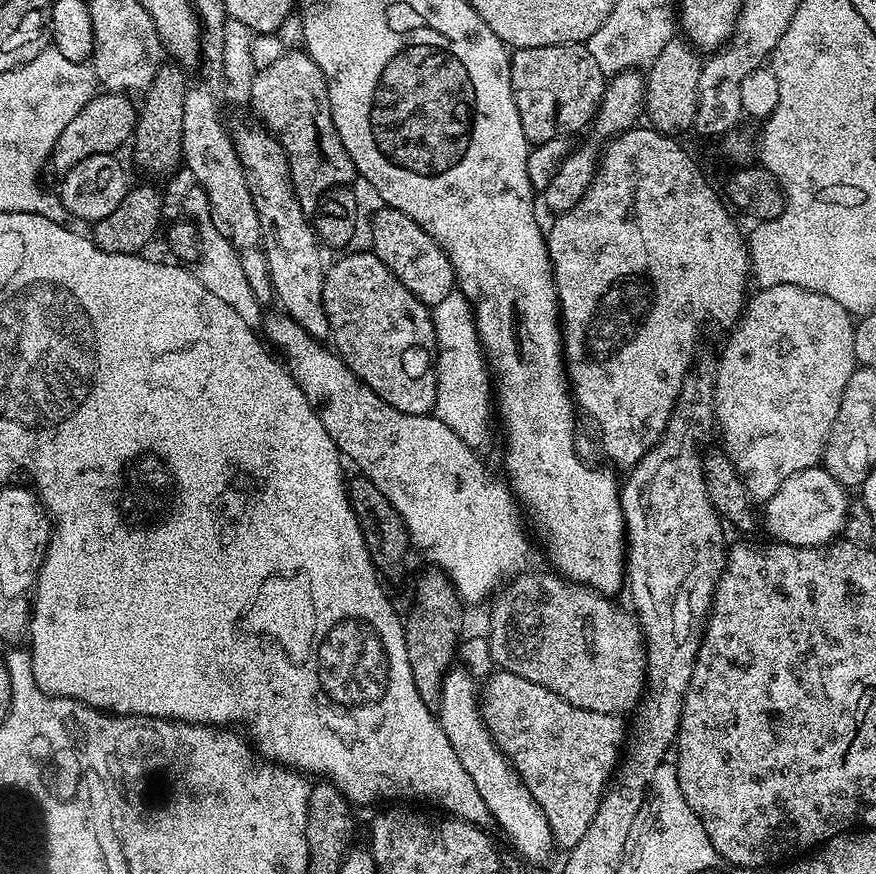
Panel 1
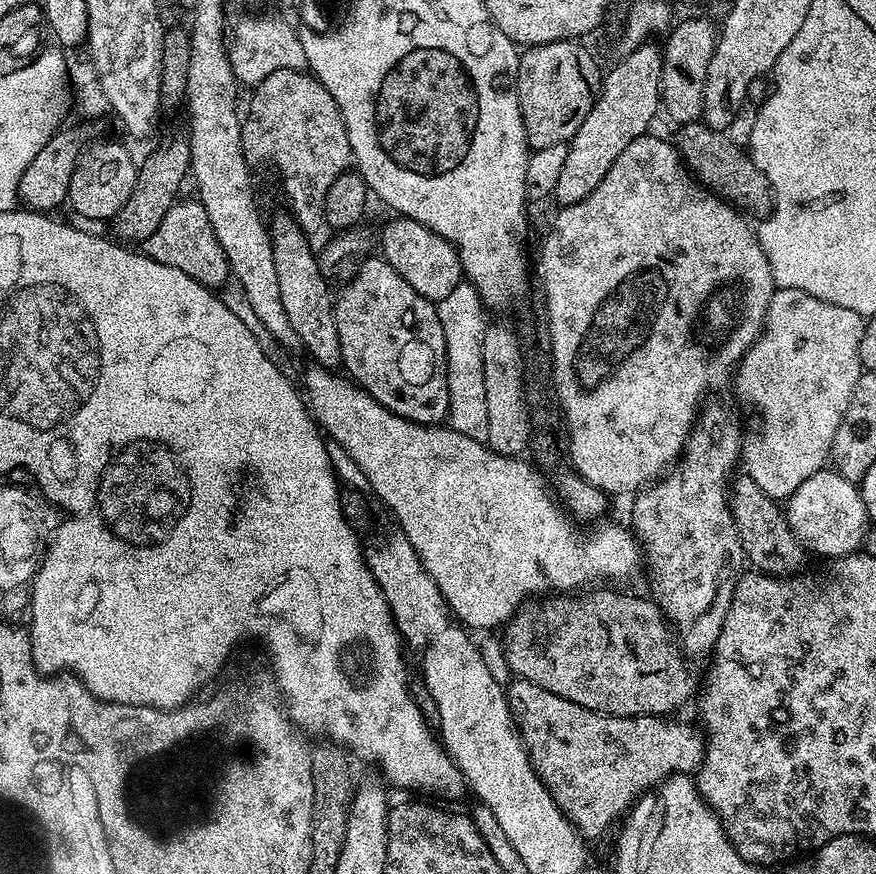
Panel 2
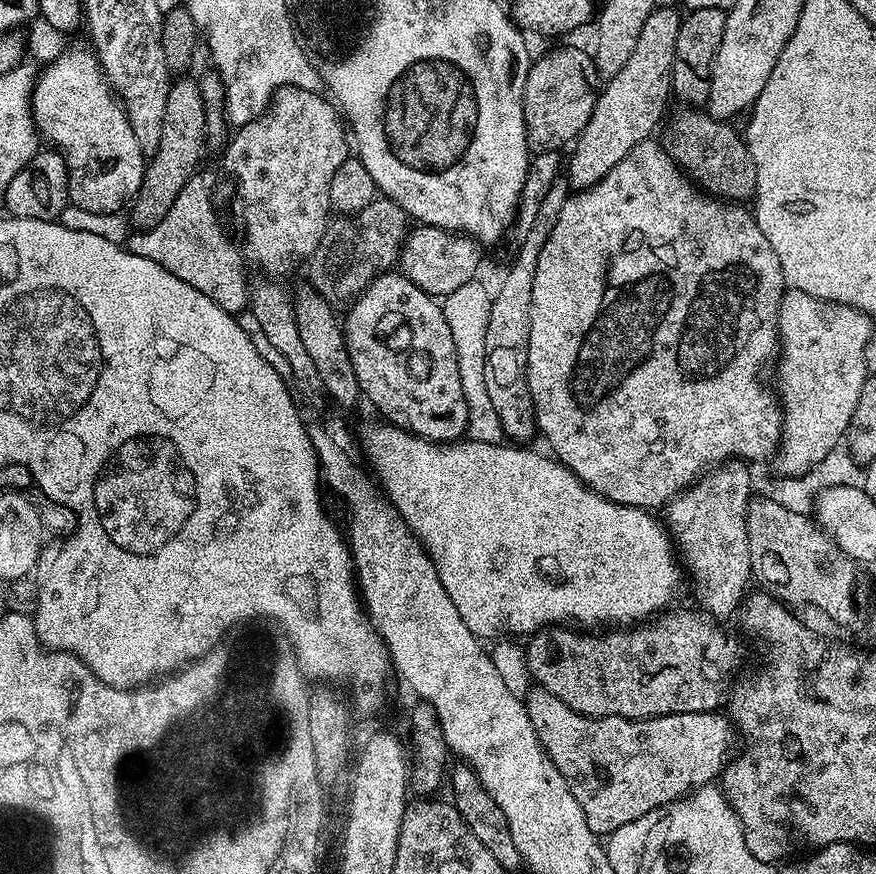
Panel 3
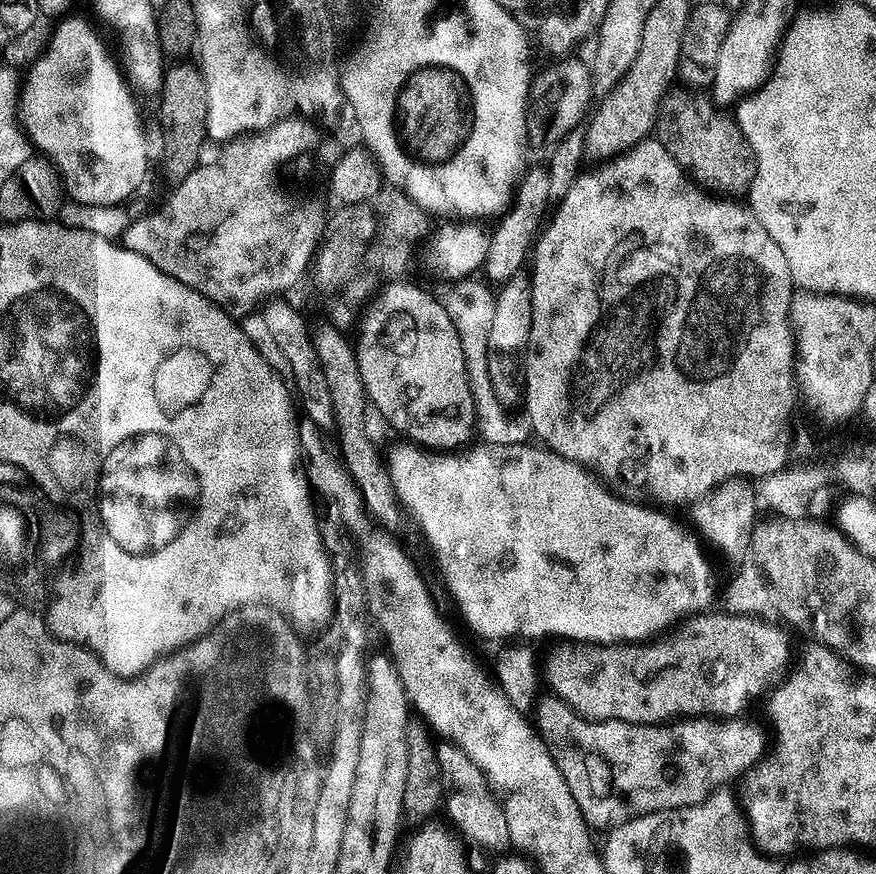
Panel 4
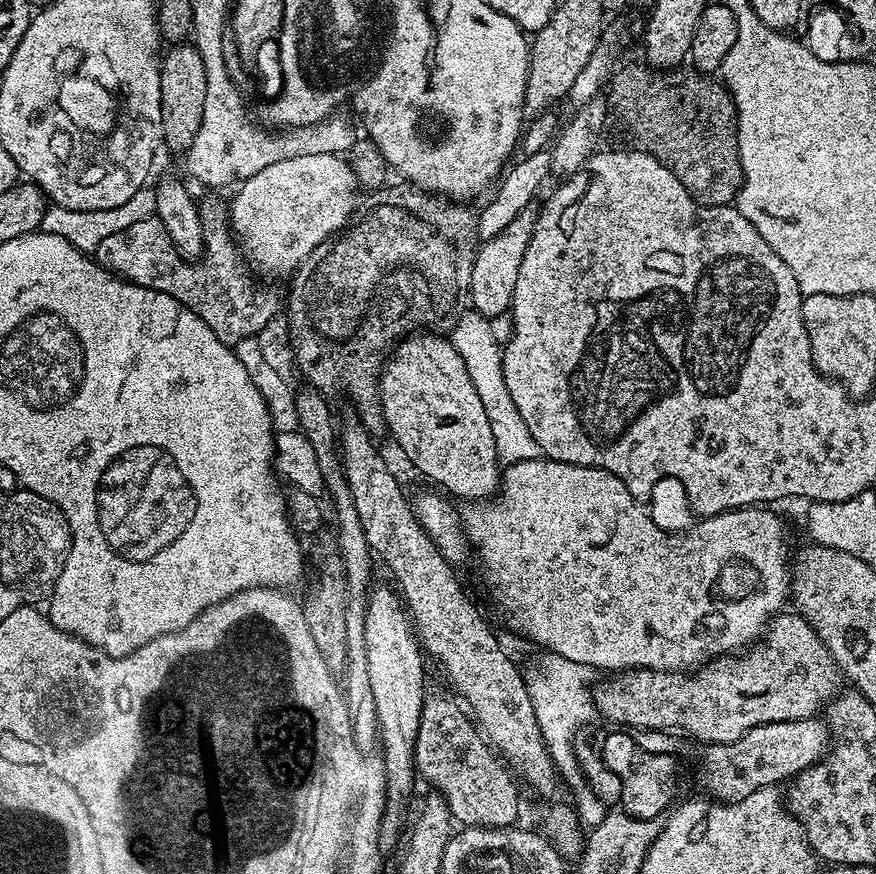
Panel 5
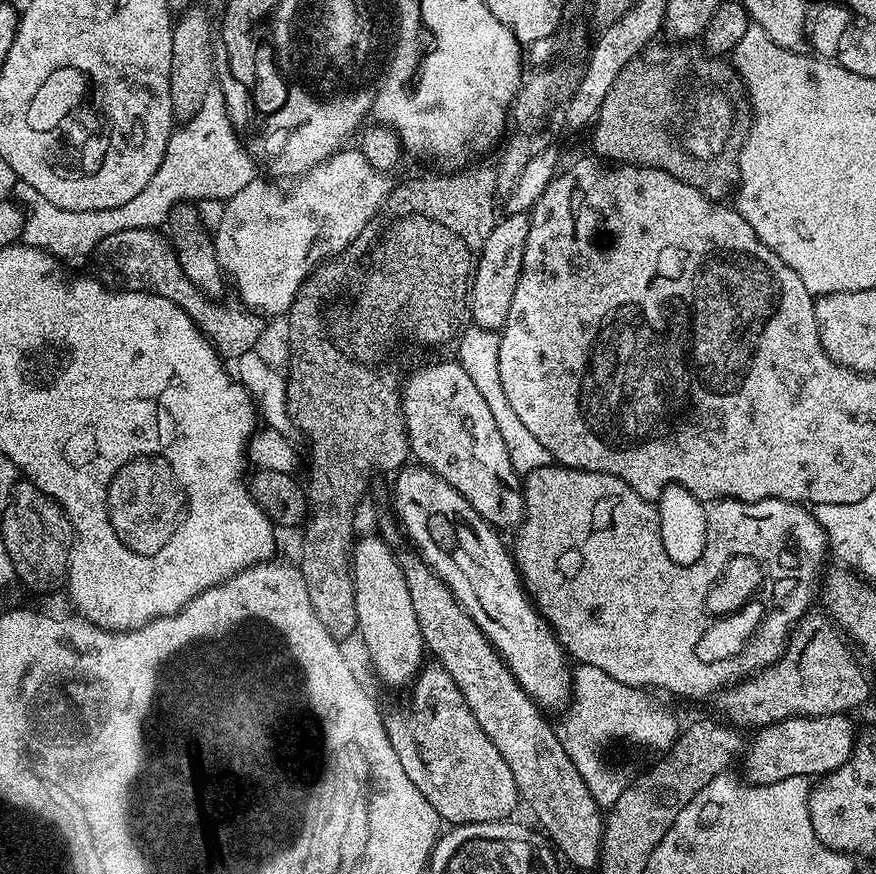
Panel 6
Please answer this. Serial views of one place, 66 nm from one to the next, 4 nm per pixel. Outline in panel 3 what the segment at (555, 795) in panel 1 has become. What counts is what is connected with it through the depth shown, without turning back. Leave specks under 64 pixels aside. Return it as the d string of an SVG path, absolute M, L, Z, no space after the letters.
M539 686L529 687L526 707L538 742L554 762L558 774L562 774L566 786L570 786L570 794L578 798L578 806L582 806L590 830L597 834L610 834L650 810L685 799L697 789L711 785L715 781L712 779L723 773L730 760L728 751L732 748L734 728L727 715L720 716L716 712L675 712L645 720L584 716Z

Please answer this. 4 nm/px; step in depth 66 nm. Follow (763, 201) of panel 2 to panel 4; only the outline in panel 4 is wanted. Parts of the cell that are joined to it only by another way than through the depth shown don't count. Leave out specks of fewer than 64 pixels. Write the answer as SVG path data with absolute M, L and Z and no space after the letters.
M687 86L679 87L673 87L664 93L659 111L656 114L655 139L662 142L662 146L672 155L674 162L680 168L683 168L685 173L703 191L715 194L720 198L743 197L750 185L752 185L752 179L756 173L756 162L752 159L752 150L748 147L740 125L736 123L729 113L728 116L724 113L727 111L717 104L711 95L700 90L693 90Z

